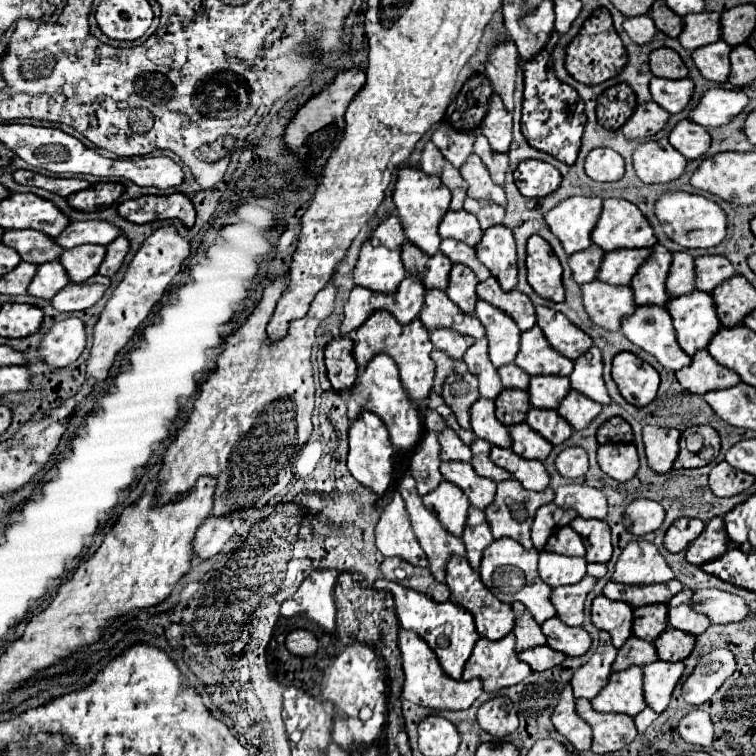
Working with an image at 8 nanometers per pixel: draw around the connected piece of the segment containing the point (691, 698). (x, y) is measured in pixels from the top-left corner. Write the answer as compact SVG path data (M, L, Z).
M710 651L694 667L692 675L682 685L682 697L690 705L706 703L716 689L736 671L736 661L730 651Z

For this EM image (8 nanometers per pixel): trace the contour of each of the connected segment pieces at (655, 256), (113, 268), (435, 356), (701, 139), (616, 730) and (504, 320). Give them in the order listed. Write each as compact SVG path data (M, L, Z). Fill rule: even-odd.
M656 243L652 253L642 263L642 267L636 271L636 275L630 283L630 289L634 291L636 305L650 305L652 303L652 305L666 307L670 297L668 297L664 283L668 277L670 261L672 261L672 253L666 247Z
M120 235L106 247L106 257L104 257L98 273L104 277L112 277L120 269L126 253L128 253L128 239L124 235Z
M432 351L432 361L436 363L436 377L434 377L434 391L440 393L440 387L444 383L444 379L450 375L450 373L466 373L466 363L460 361L460 359L450 359L444 351Z
M684 119L680 121L668 135L668 141L674 149L678 149L686 159L698 159L710 147L710 135L704 127Z
M588 699L576 701L576 713L592 727L592 733L594 733L592 751L596 755L620 751L622 747L632 743L638 733L632 723L632 717L592 711L592 705Z
M486 301L476 303L474 315L480 319L480 323L486 329L492 365L498 369L502 365L512 363L520 347L520 331L516 323Z

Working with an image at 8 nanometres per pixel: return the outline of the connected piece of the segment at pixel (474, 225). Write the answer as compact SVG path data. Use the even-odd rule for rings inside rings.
M450 209L440 223L440 237L442 239L452 237L452 239L464 241L474 247L482 239L482 229L480 229L478 219L472 213L464 211L464 209L460 209L460 211Z

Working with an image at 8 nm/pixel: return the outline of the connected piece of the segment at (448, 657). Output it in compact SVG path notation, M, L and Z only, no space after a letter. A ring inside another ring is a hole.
M378 579L378 581L374 583L374 587L392 593L394 603L396 603L396 615L398 615L400 625L402 625L404 629L410 629L410 631L418 633L418 635L434 649L434 653L438 655L442 669L444 669L452 679L460 679L460 677L462 677L464 663L468 661L474 643L480 639L480 635L476 633L476 625L474 625L472 613L466 611L464 607L452 603L452 601L436 603L434 599L426 597L424 593L406 589L406 587L402 587L400 583L394 583L394 581L388 581L388 579ZM440 635L448 637L448 641L450 641L450 645L448 645L446 649L440 649L440 647L436 645L436 639L438 639Z

